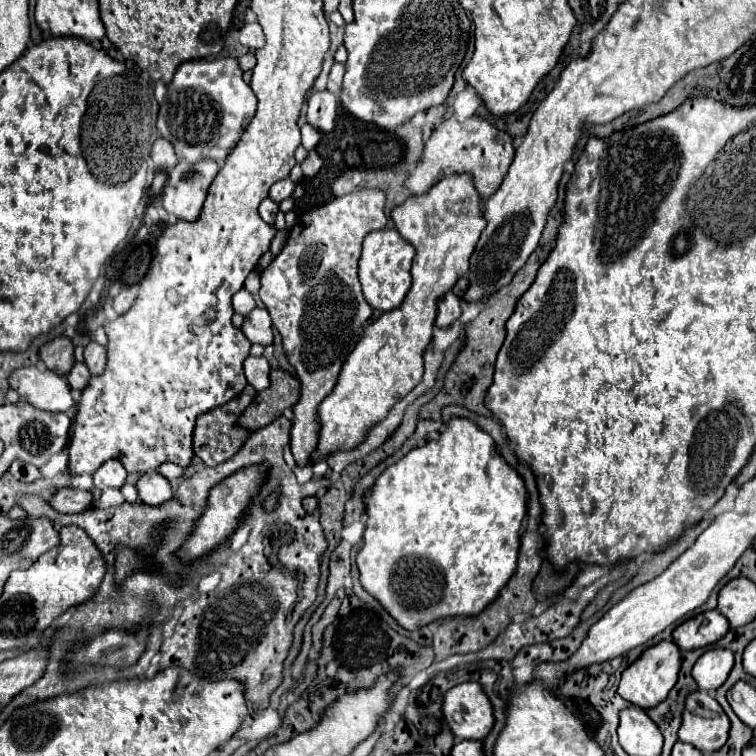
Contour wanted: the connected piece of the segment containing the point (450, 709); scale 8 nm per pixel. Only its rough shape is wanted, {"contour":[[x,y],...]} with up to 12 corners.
{"contour":[[477,682],[453,686],[443,718],[455,740],[483,740],[493,708]]}

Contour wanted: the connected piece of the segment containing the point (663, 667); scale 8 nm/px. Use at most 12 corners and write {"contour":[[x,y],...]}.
{"contour":[[671,640],[641,654],[619,682],[619,694],[643,710],[675,686],[681,668]]}

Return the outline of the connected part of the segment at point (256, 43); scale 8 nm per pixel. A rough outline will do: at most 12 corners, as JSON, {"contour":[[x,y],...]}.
{"contour":[[257,22],[239,30],[239,42],[249,50],[265,44],[263,30]]}

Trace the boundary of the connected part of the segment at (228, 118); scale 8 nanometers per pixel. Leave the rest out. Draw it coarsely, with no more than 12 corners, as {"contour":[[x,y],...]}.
{"contour":[[237,58],[177,68],[157,130],[225,162],[257,110]]}

